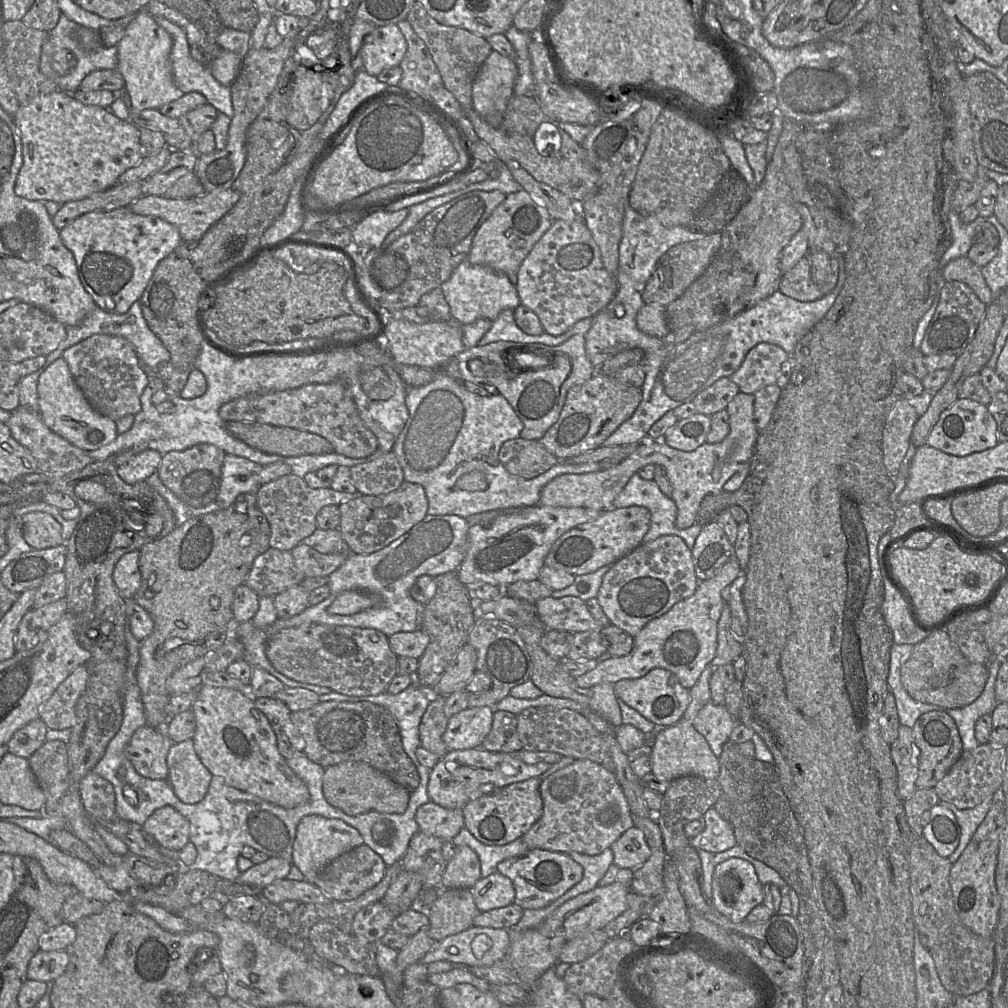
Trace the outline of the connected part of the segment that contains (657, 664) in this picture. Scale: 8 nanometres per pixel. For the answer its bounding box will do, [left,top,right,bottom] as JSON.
[575,557,740,690]

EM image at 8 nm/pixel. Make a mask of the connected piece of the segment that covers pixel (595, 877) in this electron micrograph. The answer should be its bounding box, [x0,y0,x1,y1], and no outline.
[559,847,614,906]

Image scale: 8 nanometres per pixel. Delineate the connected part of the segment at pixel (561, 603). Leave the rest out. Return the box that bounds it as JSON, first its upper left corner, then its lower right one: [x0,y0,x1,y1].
[534,596,604,633]

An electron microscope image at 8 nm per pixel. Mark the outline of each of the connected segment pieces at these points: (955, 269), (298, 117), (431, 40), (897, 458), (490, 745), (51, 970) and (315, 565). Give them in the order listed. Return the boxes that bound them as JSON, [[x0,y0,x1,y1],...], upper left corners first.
[[942,256,996,305],[287,67,330,130],[407,2,493,110],[882,398,919,476],[482,710,522,753],[27,950,69,982],[291,543,349,577]]

